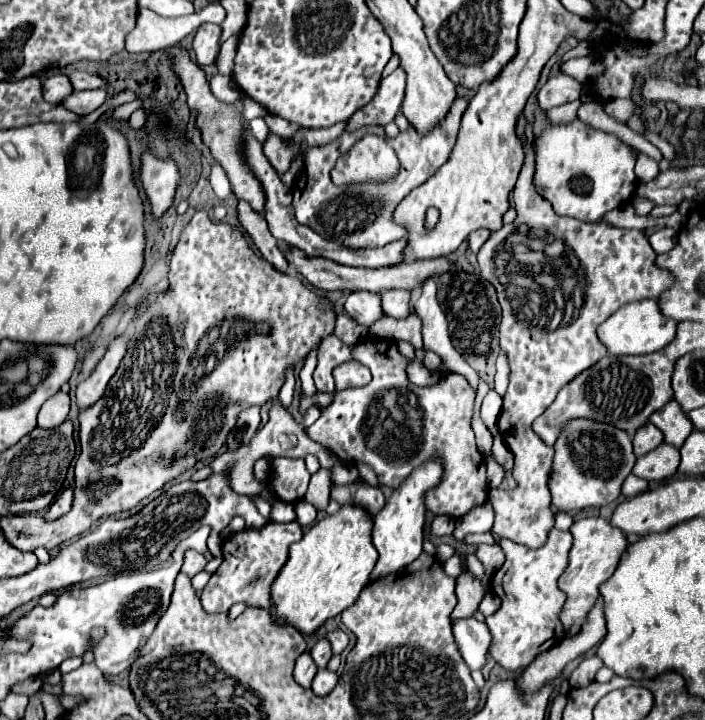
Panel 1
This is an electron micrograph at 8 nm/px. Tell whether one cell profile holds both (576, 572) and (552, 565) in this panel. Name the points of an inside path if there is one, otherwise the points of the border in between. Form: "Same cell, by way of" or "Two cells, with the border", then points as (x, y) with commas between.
Two cells, with the border (568, 636), (560, 620), (565, 606), (566, 595), (559, 587), (559, 579), (569, 564), (569, 553), (573, 544), (573, 538), (569, 531)

